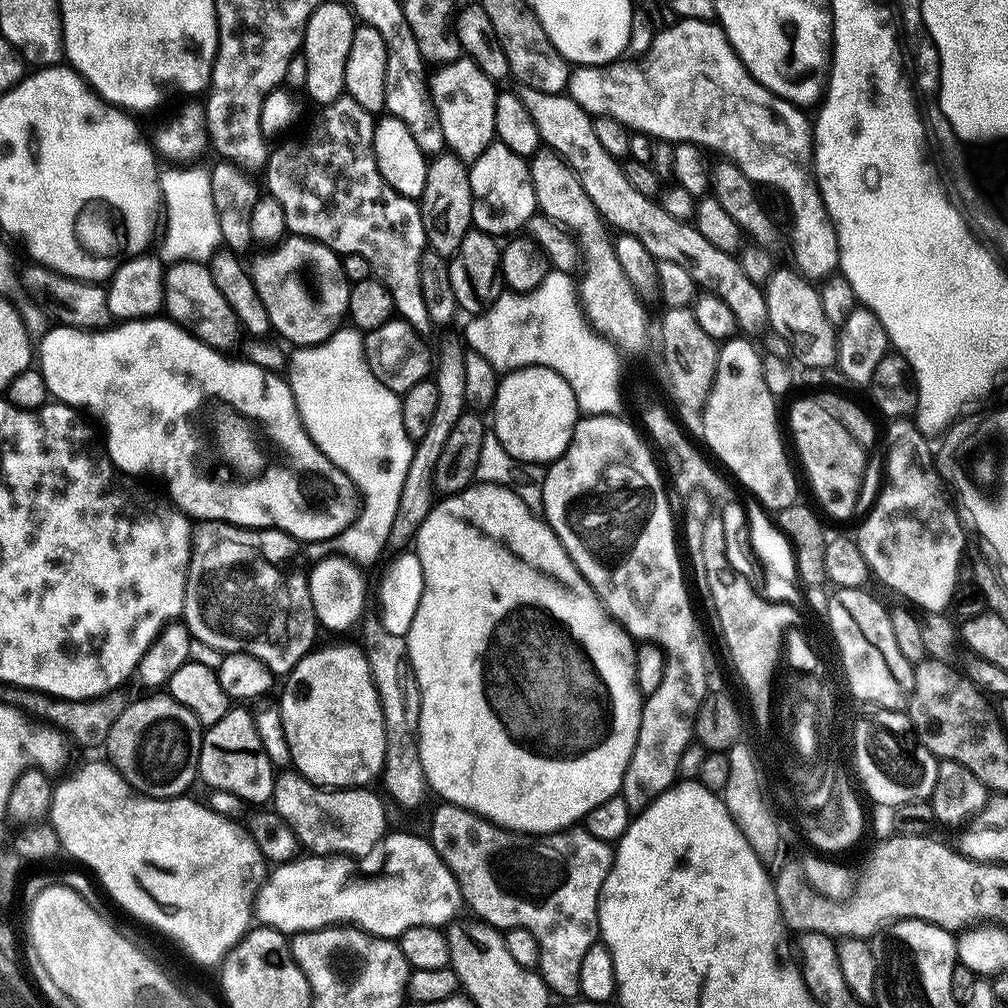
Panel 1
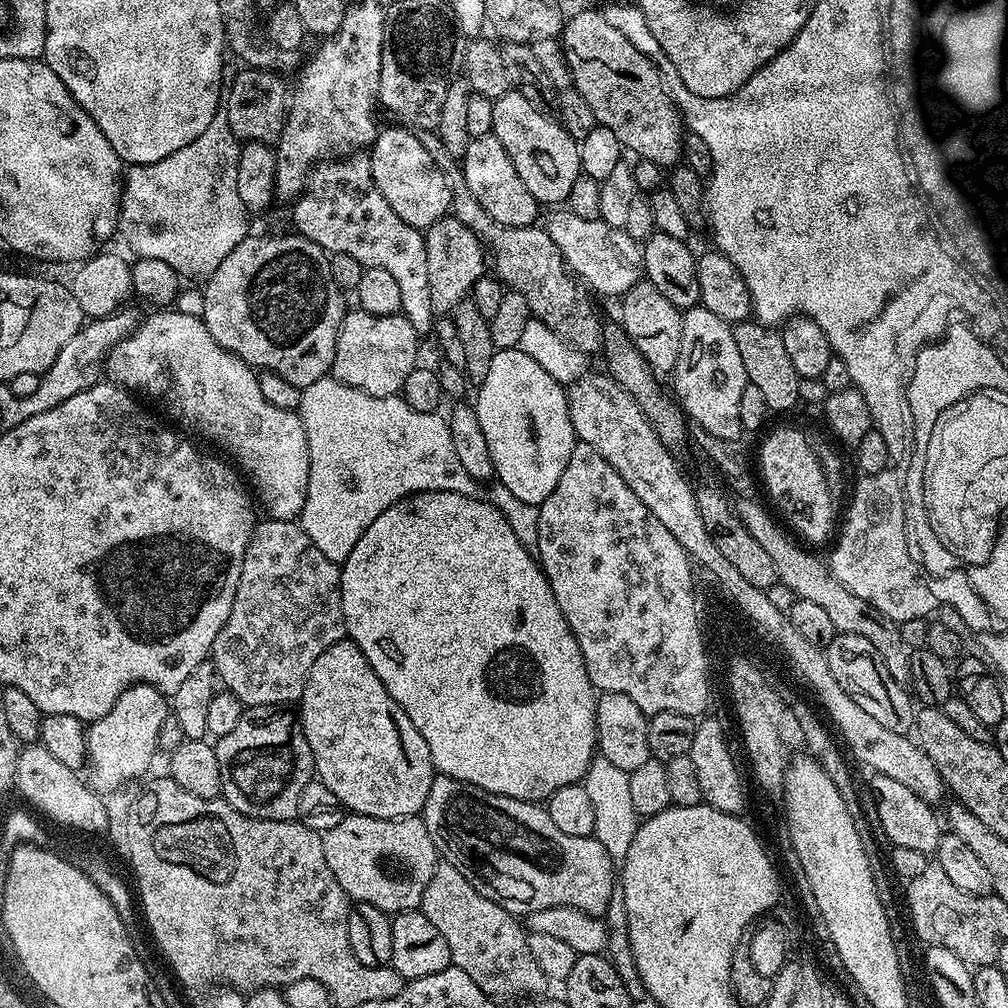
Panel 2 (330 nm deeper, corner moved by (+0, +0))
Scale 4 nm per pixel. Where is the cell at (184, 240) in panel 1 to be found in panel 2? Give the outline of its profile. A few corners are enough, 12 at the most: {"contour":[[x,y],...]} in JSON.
{"contour":[[217,110],[133,164],[118,232],[204,282],[250,232],[241,145]]}

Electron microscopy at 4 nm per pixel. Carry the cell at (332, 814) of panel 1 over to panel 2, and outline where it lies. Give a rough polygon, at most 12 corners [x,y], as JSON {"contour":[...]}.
{"contour":[[345,815],[323,833],[353,901],[410,912],[438,863],[423,819]]}

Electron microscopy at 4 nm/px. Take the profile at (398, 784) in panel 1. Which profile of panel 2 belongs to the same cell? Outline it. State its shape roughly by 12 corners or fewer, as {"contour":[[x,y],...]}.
{"contour":[[453,864],[419,911],[488,996],[546,981],[519,924]]}

